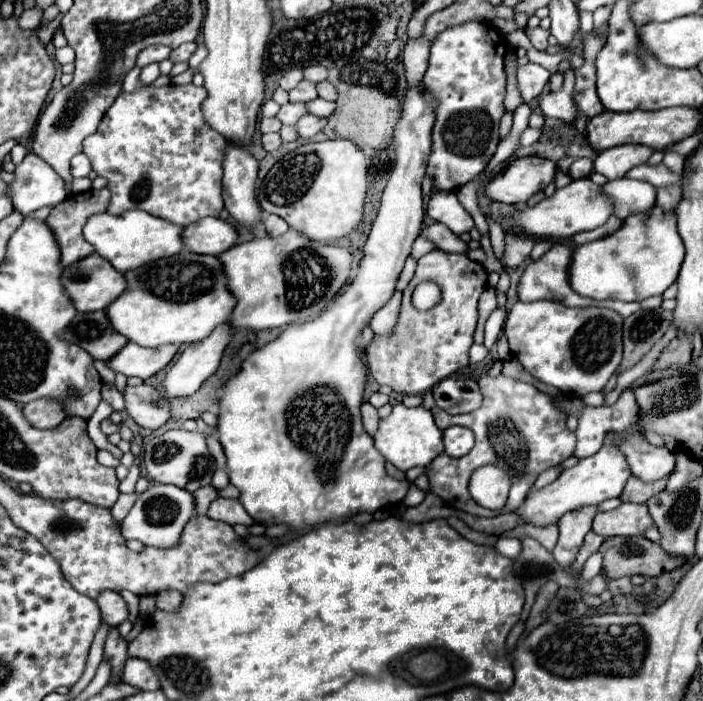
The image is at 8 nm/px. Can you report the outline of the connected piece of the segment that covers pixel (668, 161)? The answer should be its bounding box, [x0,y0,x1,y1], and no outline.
[663,153,684,172]

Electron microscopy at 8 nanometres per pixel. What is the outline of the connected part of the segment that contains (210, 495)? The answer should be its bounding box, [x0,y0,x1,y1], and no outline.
[193,485,217,515]

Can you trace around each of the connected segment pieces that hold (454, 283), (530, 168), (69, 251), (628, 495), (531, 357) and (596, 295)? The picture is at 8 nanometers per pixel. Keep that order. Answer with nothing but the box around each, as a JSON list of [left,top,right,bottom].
[[363,249,487,395],[485,157,557,205],[45,189,109,265],[619,477,667,503],[503,301,623,397],[569,205,683,301]]

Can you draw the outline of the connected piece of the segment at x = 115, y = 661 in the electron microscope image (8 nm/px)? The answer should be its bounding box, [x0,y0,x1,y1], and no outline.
[103,627,127,673]

